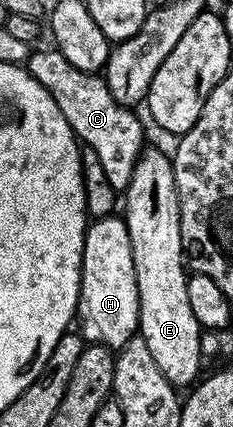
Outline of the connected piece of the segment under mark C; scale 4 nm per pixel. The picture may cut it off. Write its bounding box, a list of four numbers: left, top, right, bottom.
[25,48,144,191]

